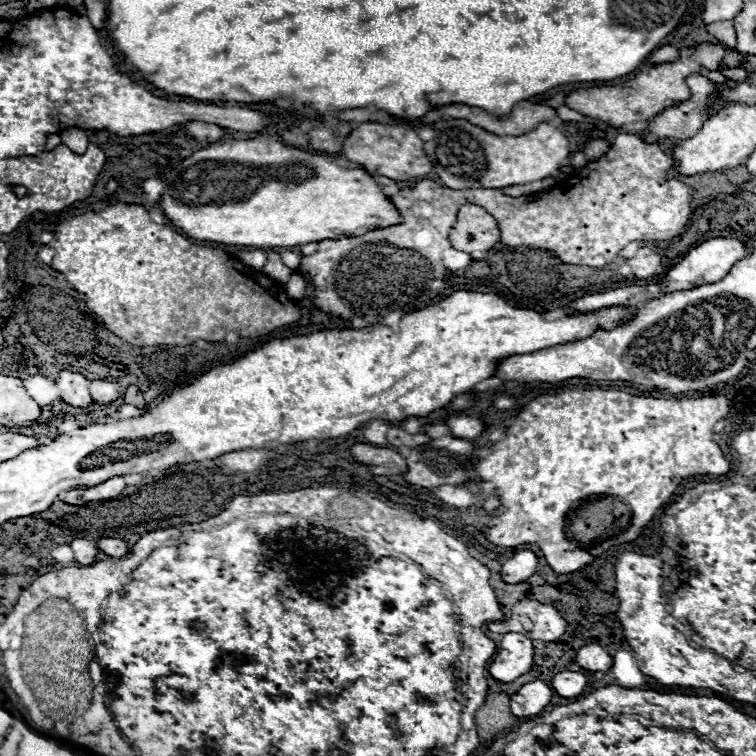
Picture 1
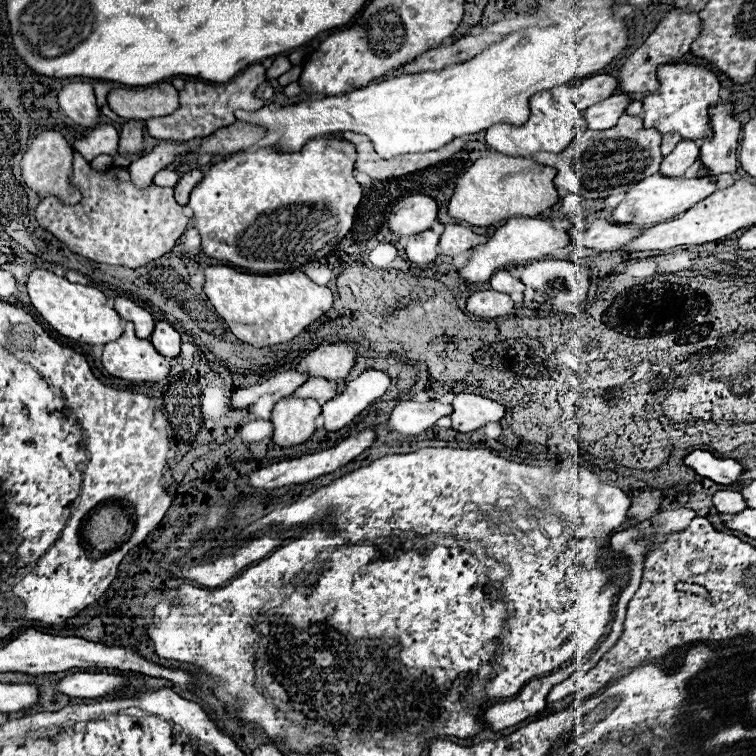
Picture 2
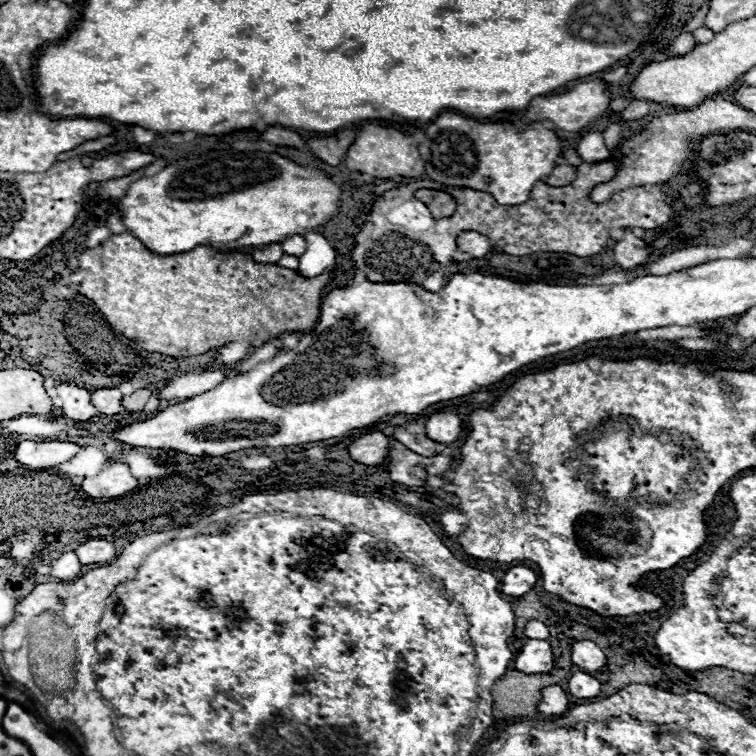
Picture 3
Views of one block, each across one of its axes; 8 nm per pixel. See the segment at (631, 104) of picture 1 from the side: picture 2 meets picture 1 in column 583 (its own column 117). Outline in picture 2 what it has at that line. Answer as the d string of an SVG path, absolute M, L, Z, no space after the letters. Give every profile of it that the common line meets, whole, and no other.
M158 82L140 90L112 90L108 94L108 106L122 118L148 120L178 110L180 98L178 90L172 84Z

